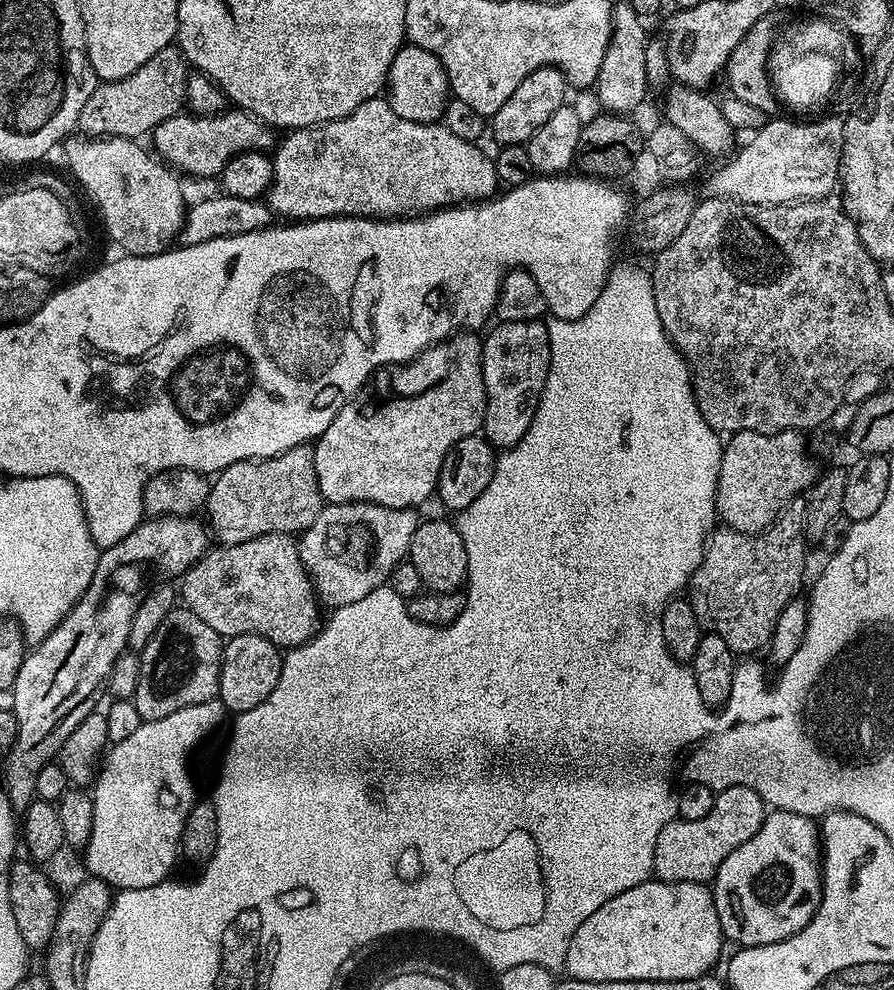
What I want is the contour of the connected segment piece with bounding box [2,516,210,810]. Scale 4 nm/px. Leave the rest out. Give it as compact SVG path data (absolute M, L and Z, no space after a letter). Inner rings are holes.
M196 516L148 518L130 534L126 534L122 542L103 549L94 566L94 578L90 578L90 586L84 591L82 598L68 611L61 624L25 655L16 681L10 689L10 710L18 722L18 738L12 749L3 757L2 790L8 795L8 801L14 810L23 810L32 805L33 800L37 799L38 770L53 763L59 757L62 742L66 742L66 738L74 734L74 726L78 726L78 722L82 722L82 718L86 718L91 712L97 711L99 704L96 703L100 700L100 692L102 696L105 691L110 670L116 659L123 656L128 648L130 626L134 622L134 614L145 591L144 583L147 582L148 575L153 572L154 575L160 576L156 578L180 578L209 550L209 529L198 521Z

